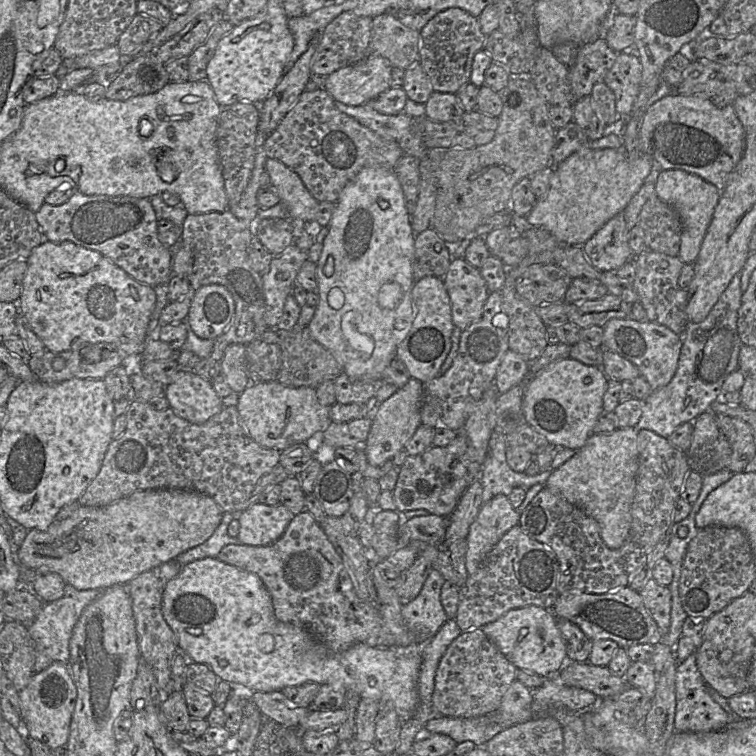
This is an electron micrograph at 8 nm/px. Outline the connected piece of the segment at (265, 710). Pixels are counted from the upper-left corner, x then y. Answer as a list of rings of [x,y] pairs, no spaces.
[[[255,691],[251,698],[265,719],[274,720],[285,727],[299,727],[300,721],[311,710],[311,707],[297,706],[282,691]]]

